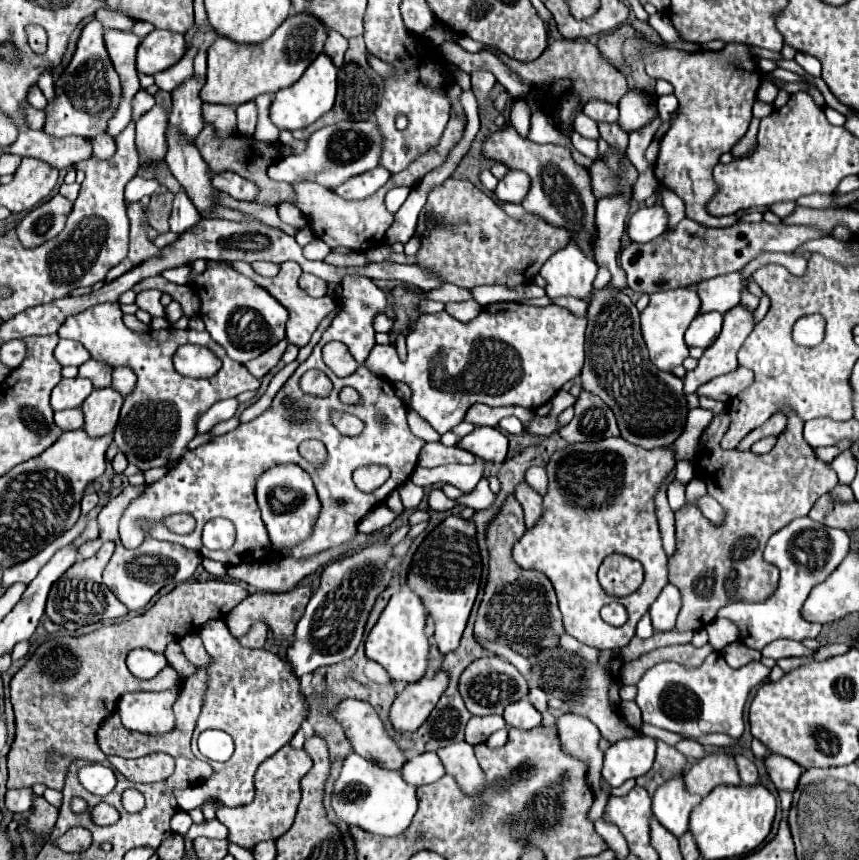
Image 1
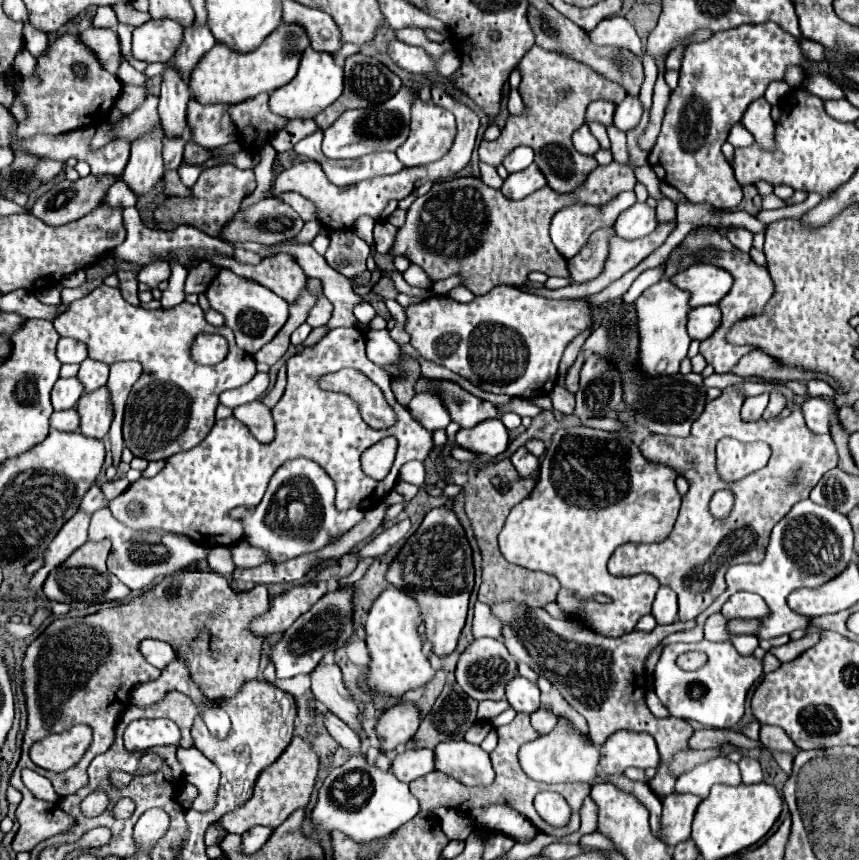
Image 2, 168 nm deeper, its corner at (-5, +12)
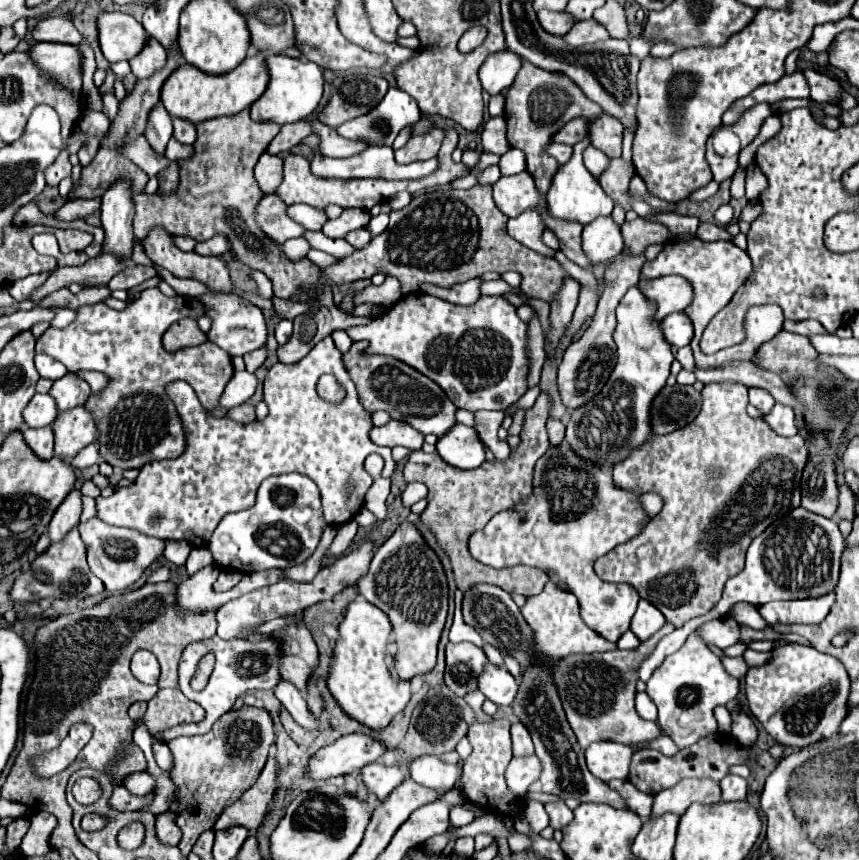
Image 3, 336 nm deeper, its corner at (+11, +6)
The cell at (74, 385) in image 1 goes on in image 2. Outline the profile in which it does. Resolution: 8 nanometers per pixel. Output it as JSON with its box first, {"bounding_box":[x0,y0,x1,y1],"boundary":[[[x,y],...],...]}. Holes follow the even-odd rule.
{"bounding_box":[52,376,84,410],"boundary":[[[76,376],[60,378],[52,388],[52,406],[54,406],[54,410],[72,408],[82,394],[84,394],[84,386],[80,384],[80,380]]]}

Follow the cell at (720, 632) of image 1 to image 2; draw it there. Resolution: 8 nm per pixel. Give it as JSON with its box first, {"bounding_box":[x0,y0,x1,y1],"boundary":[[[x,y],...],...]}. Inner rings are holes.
{"bounding_box":[722,592,768,620],"boundary":[[[738,592],[730,596],[730,600],[722,606],[722,616],[726,620],[752,620],[752,618],[762,618],[768,614],[768,606],[760,596],[750,594],[750,592]]]}

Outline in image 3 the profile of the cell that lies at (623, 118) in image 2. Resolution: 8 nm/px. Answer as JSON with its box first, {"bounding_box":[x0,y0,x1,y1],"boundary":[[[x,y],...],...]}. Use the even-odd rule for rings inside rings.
{"bounding_box":[590,114,624,158],"boundary":[[[602,114],[600,118],[592,120],[592,126],[590,126],[592,146],[596,146],[596,150],[602,150],[608,158],[620,156],[622,130],[624,128],[622,128],[622,124],[616,118]]]}

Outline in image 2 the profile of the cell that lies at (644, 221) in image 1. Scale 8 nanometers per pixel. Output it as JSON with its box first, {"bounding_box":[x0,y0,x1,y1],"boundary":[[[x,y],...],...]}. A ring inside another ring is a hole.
{"bounding_box":[614,202,658,240],"boundary":[[[646,202],[644,204],[634,204],[632,208],[624,210],[618,220],[614,222],[616,226],[616,234],[620,238],[626,240],[636,240],[636,238],[644,238],[648,234],[652,234],[658,226],[658,218],[656,218],[656,210],[650,208]]]}

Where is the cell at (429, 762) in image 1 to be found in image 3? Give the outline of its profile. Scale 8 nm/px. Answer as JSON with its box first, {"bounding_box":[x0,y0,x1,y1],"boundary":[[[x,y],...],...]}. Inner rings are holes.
{"bounding_box":[360,764,406,800],"boundary":[[[366,764],[360,770],[360,778],[370,794],[378,800],[384,800],[400,782],[404,782],[406,774],[400,766],[384,766],[384,764]]]}

